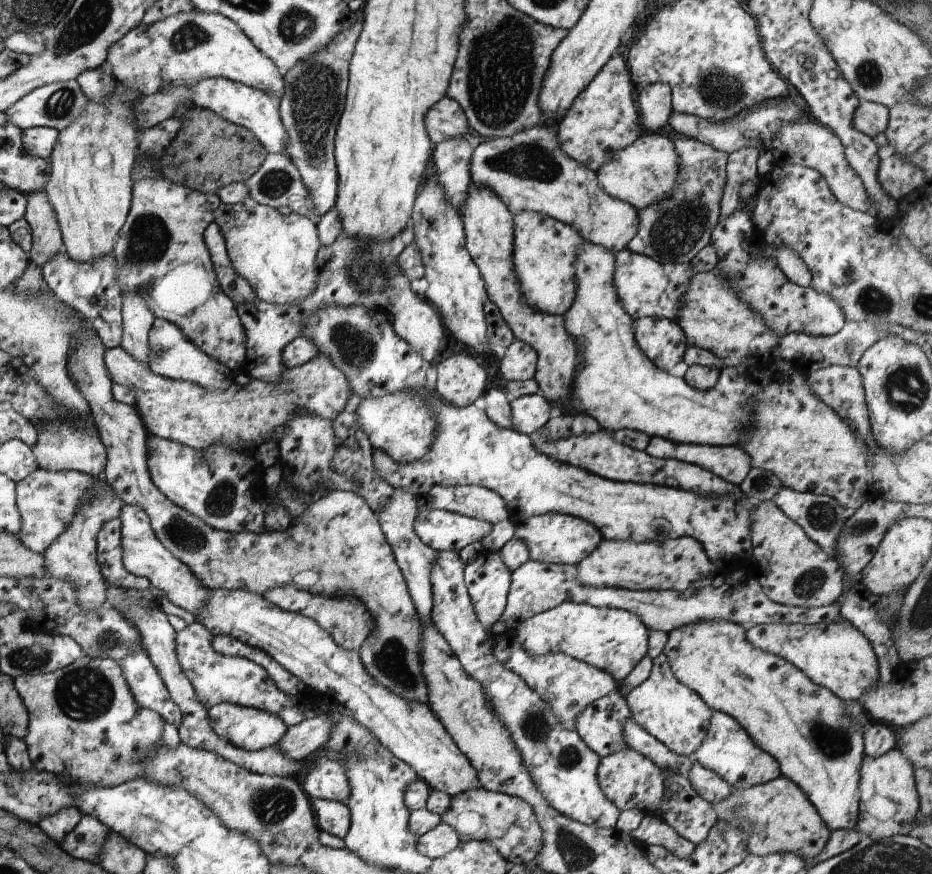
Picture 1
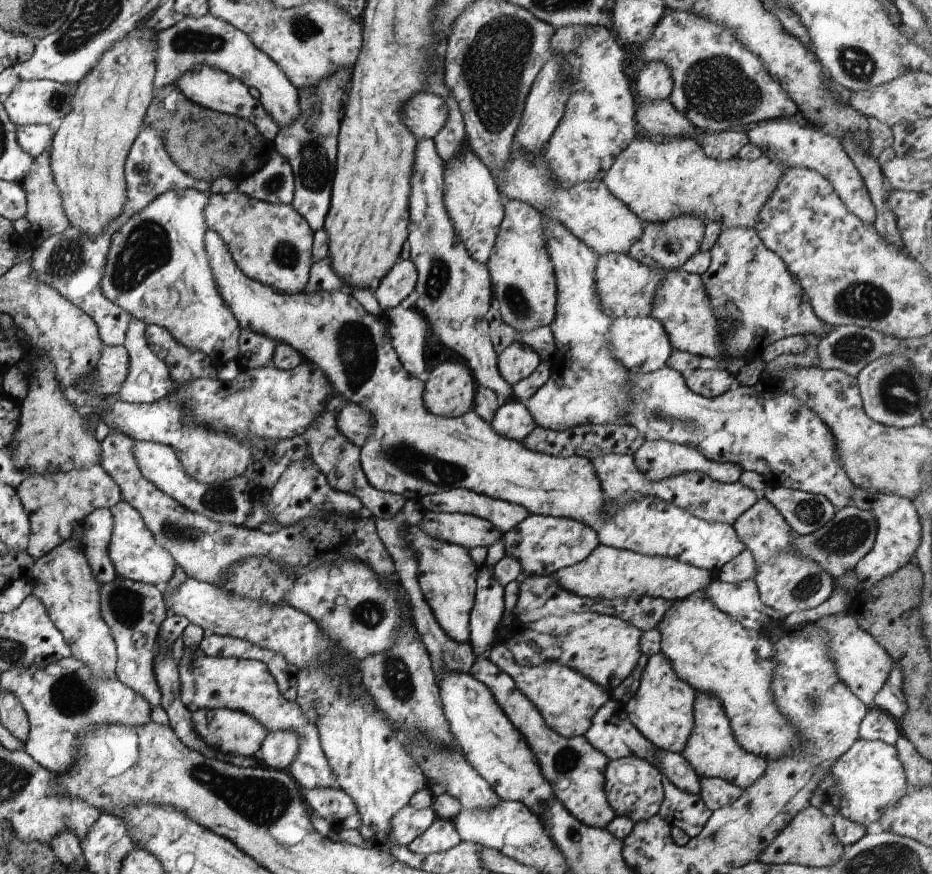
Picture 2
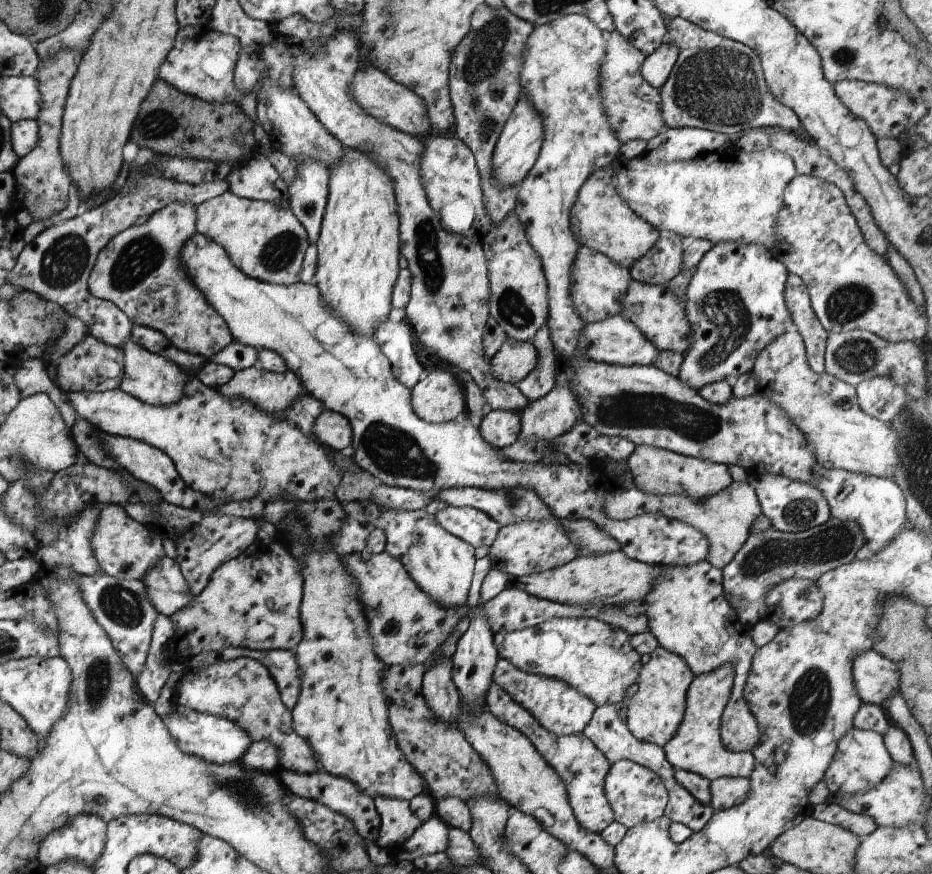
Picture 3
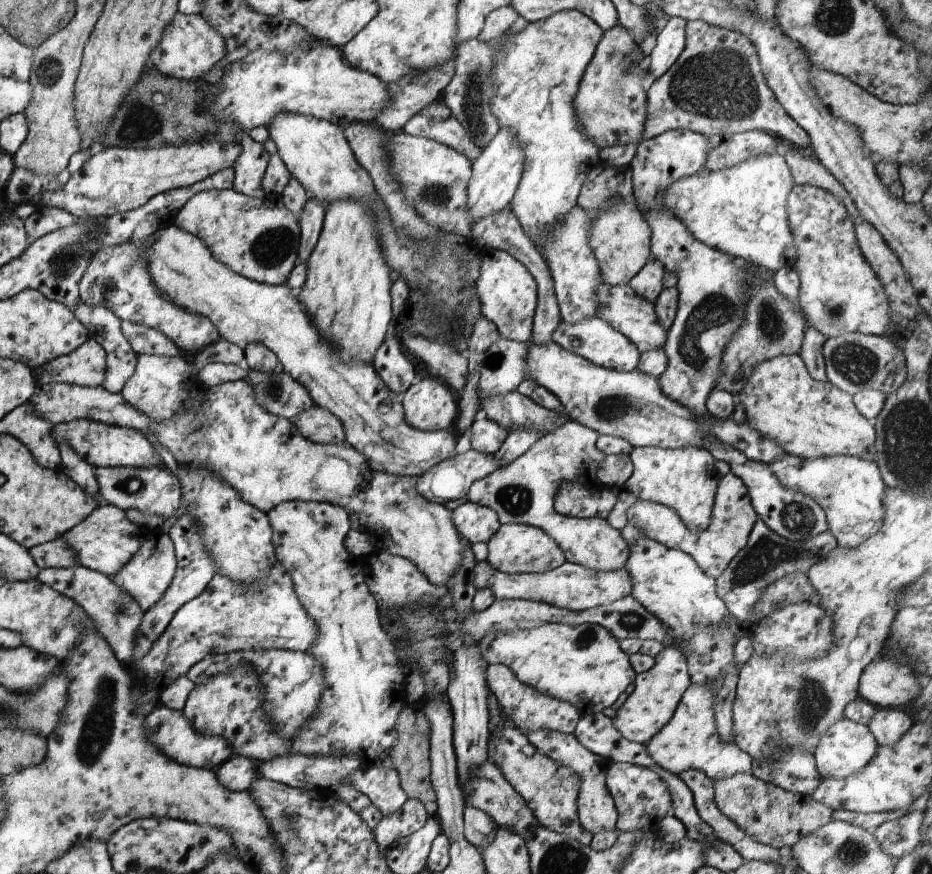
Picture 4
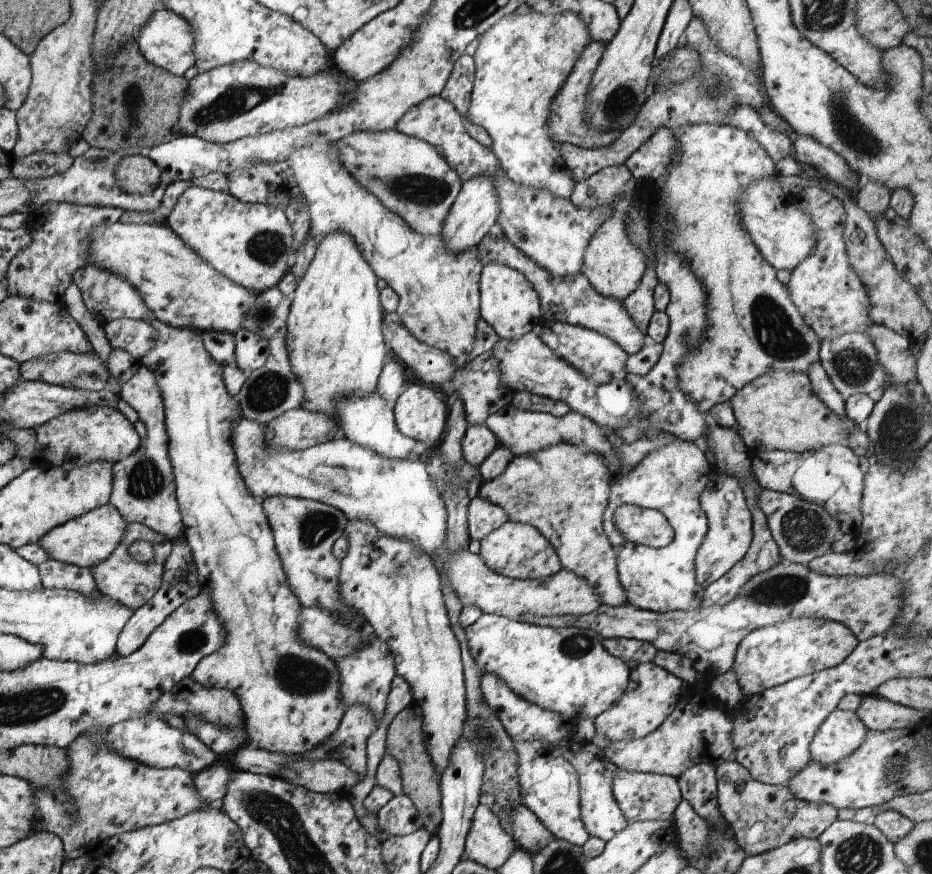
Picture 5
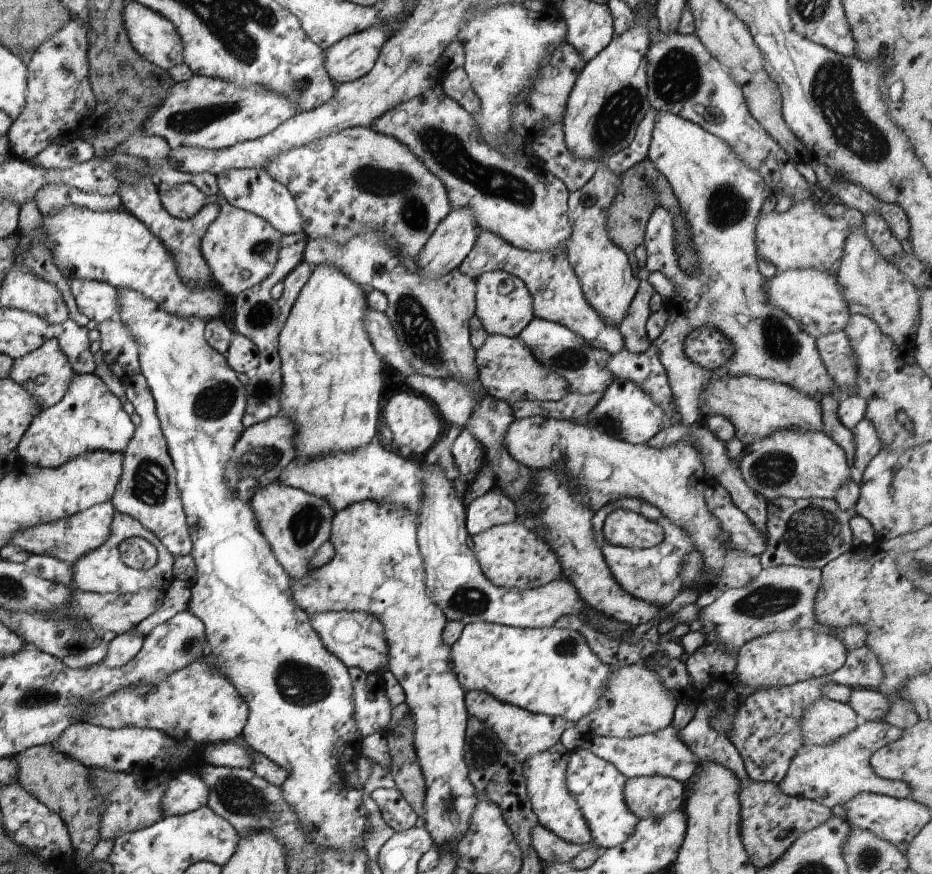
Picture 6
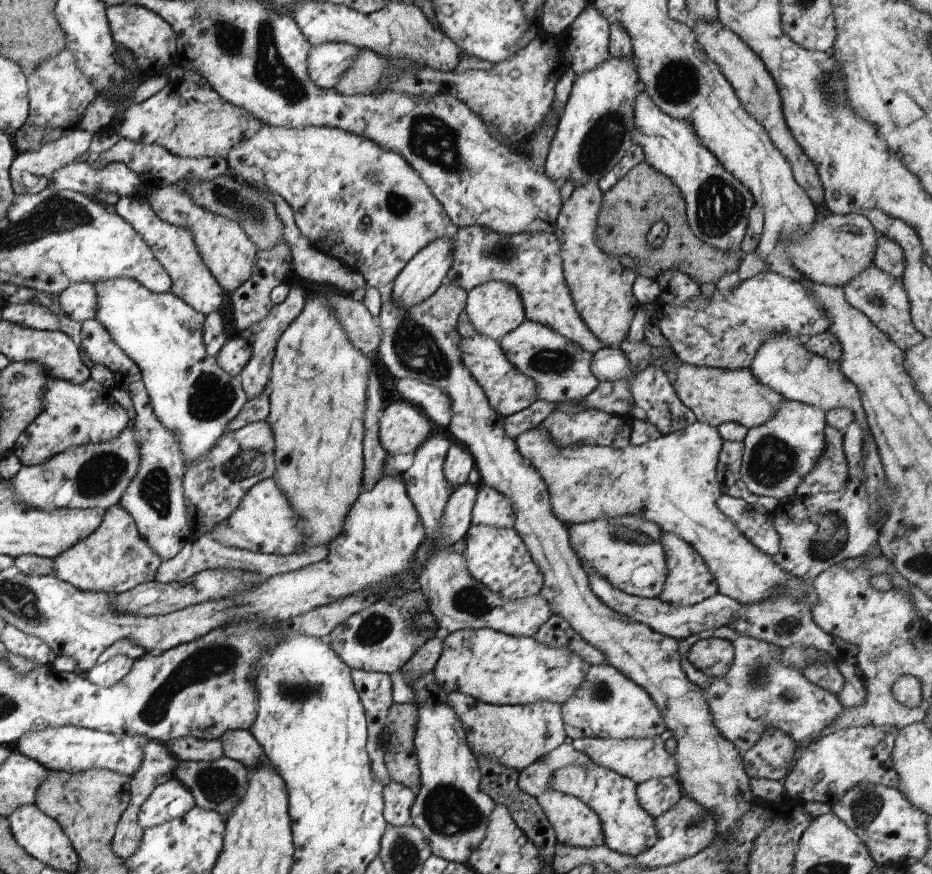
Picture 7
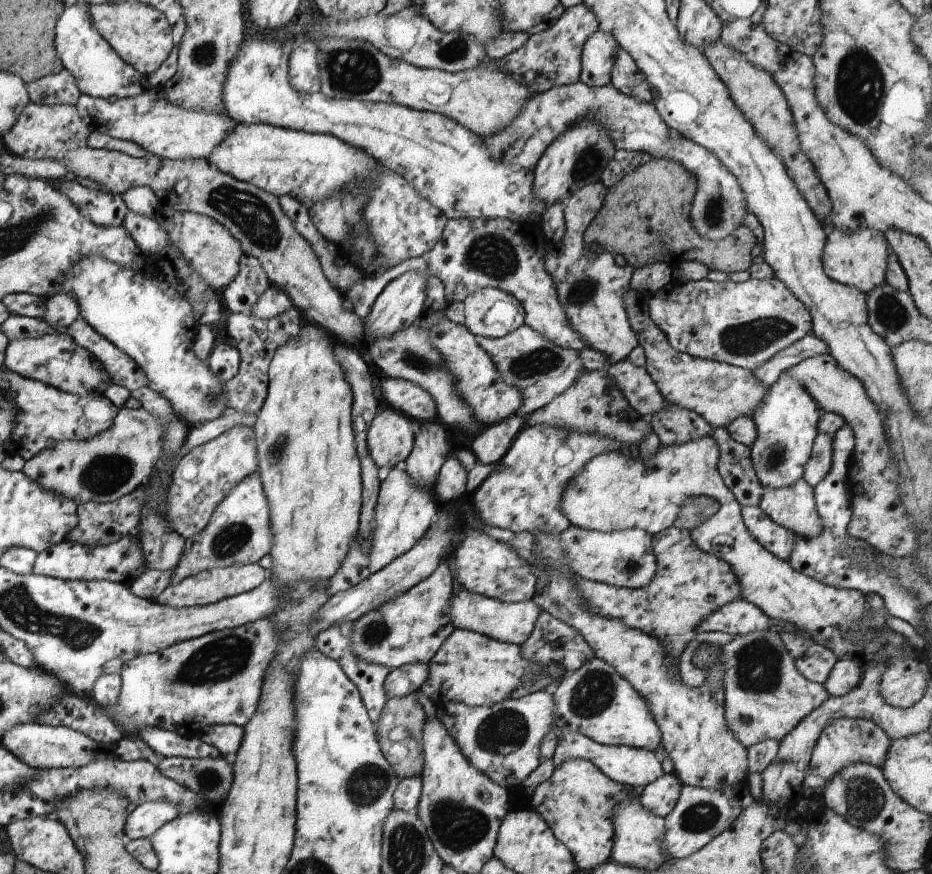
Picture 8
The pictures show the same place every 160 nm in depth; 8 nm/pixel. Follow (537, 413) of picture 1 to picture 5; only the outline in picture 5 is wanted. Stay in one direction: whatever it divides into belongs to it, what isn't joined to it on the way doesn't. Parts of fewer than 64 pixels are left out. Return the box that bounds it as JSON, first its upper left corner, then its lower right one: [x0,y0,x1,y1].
[462,425,498,466]

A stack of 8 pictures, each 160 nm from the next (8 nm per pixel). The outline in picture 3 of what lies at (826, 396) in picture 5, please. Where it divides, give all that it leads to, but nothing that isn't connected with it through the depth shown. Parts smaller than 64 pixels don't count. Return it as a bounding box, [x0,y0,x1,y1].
[784,273,829,373]

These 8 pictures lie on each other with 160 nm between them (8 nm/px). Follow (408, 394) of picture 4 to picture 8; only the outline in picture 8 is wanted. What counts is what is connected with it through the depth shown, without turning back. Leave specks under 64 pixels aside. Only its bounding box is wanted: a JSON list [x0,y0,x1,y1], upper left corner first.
[366,408,414,472]

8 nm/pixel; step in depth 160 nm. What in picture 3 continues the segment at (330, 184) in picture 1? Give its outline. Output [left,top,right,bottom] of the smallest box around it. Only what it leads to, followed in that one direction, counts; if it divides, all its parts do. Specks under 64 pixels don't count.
[287,159,329,245]

